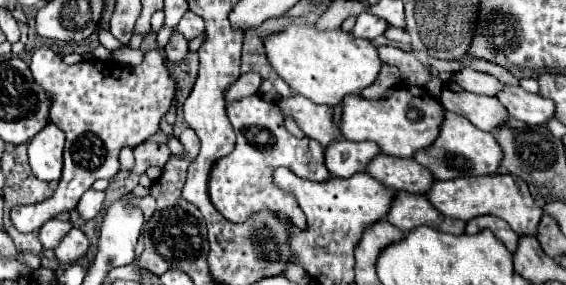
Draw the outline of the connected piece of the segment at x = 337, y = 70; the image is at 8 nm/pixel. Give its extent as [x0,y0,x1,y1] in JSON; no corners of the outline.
[265,24,383,106]

